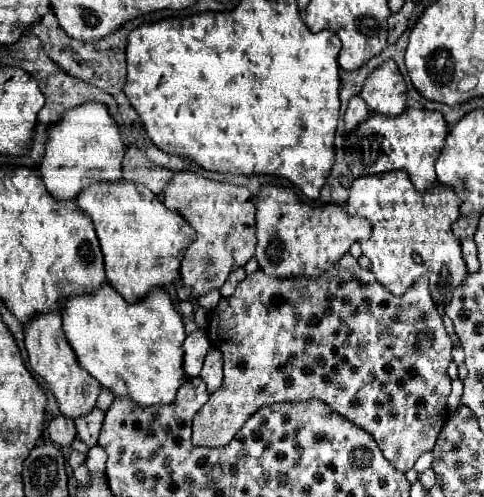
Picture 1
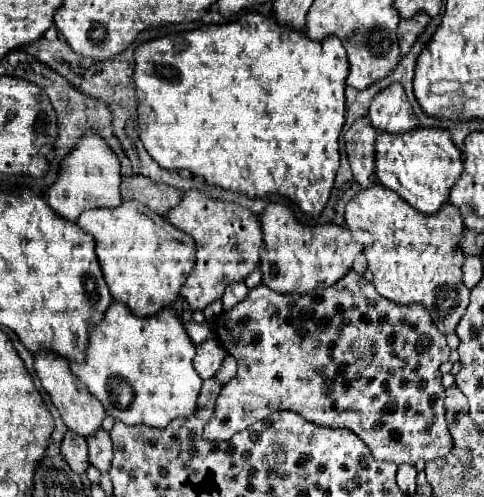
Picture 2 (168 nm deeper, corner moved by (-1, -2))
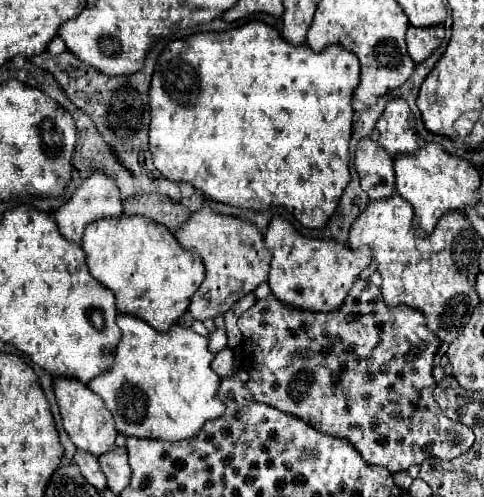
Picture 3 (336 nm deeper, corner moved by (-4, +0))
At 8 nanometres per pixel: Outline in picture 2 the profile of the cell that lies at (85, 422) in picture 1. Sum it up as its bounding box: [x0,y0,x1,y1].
[87,430,113,472]

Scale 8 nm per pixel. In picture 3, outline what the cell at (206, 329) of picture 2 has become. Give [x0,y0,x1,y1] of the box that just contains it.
[208,330,226,354]

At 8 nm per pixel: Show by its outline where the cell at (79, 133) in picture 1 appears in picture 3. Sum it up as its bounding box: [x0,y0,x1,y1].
[54,172,122,244]

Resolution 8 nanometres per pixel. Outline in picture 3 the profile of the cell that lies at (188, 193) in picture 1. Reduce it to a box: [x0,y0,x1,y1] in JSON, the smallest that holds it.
[176,208,272,322]

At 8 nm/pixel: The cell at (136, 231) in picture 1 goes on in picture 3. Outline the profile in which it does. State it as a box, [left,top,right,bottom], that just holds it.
[82,214,204,332]

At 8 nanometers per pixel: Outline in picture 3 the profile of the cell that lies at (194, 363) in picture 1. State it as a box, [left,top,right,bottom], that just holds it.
[212,348,236,378]

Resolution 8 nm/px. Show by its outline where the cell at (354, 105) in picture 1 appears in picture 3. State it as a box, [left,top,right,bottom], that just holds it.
[354,138,396,200]

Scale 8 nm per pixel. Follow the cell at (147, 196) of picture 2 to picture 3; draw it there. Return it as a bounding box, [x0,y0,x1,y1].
[124,194,192,234]

